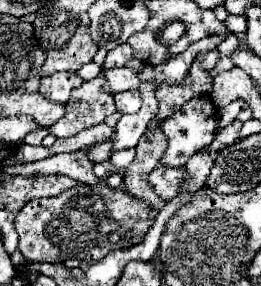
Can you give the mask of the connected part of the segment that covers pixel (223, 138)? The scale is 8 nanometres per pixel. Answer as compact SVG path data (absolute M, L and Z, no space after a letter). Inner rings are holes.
M234 119L230 125L226 125L220 133L216 133L216 139L212 141L212 145L208 147L208 151L218 151L224 145L232 145L238 139L238 131L240 131L242 123L238 119Z

